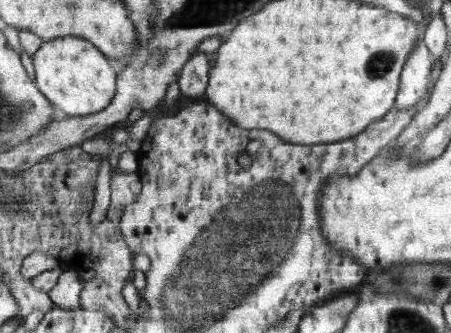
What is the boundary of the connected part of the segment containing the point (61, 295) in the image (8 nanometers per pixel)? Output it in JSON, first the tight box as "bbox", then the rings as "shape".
{"bbox":[48,268,85,310],"shape":[[[75,268],[63,269],[57,284],[48,292],[55,306],[64,310],[79,310],[82,308],[81,296],[85,282]]]}

